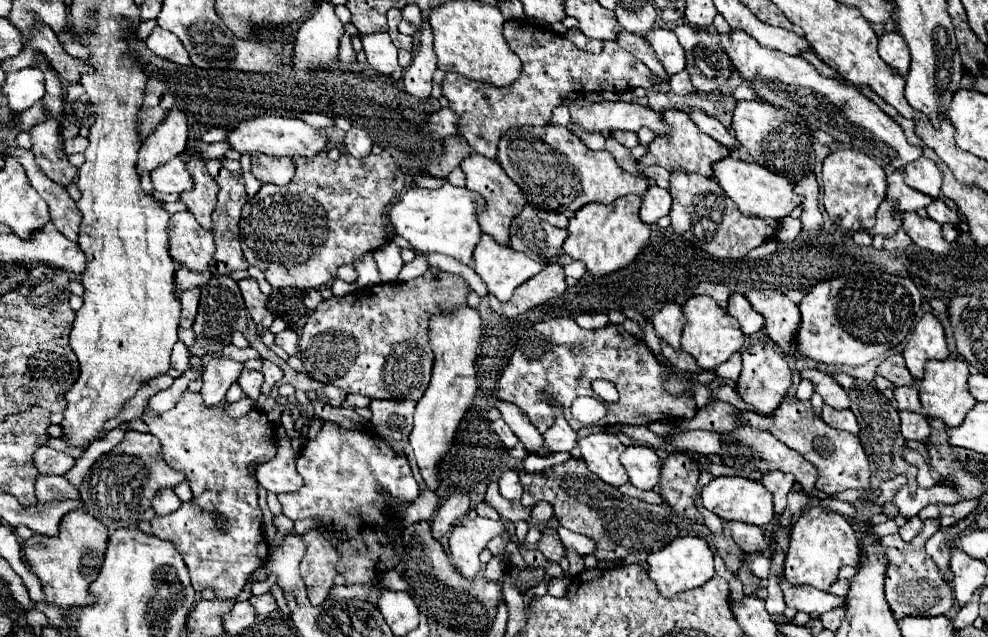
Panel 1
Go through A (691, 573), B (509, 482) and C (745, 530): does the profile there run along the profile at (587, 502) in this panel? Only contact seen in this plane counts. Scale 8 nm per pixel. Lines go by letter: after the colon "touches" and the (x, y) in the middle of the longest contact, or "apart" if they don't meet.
A: touches (666, 544)
B: touches (520, 483)
C: apart

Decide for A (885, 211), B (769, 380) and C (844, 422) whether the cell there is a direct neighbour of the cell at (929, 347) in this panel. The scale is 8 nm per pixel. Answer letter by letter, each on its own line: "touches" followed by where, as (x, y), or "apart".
A: apart
B: apart
C: apart

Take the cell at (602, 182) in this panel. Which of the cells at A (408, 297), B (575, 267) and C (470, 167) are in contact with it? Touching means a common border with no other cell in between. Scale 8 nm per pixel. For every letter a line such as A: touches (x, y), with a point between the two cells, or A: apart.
A: apart
B: apart
C: touches (511, 179)

